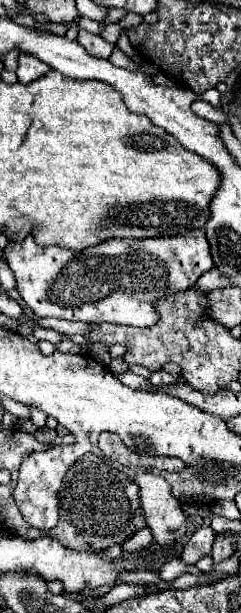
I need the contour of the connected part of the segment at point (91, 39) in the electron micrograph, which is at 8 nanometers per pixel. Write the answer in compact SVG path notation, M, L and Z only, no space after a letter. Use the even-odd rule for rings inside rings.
M83 28L79 30L79 38L77 42L91 54L91 56L97 56L97 58L109 58L111 52L113 52L113 46L103 40L99 34L87 34Z

